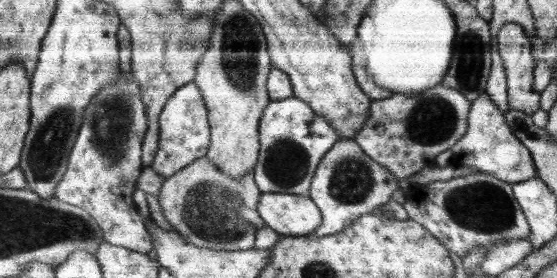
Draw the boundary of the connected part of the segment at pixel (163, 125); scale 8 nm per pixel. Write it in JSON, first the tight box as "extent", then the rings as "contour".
{"extent":[152,82,211,179],"contour":[[[194,82],[184,84],[168,98],[159,117],[159,148],[152,159],[156,175],[168,179],[191,162],[206,156],[210,144],[211,128],[207,120],[208,108]]]}

